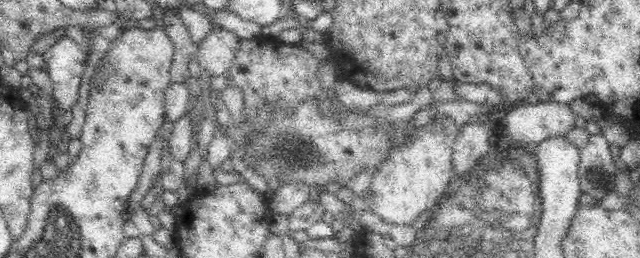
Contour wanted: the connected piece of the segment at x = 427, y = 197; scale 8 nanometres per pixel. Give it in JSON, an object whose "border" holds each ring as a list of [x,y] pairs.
{"border":[[[435,114],[430,121],[419,127],[416,135],[409,143],[400,143],[389,152],[388,160],[384,160],[372,176],[366,194],[362,196],[364,208],[372,209],[376,215],[382,217],[384,223],[395,225],[412,225],[424,211],[428,211],[437,200],[447,191],[453,179],[452,148],[459,135],[460,127],[454,119],[446,114]]]}

